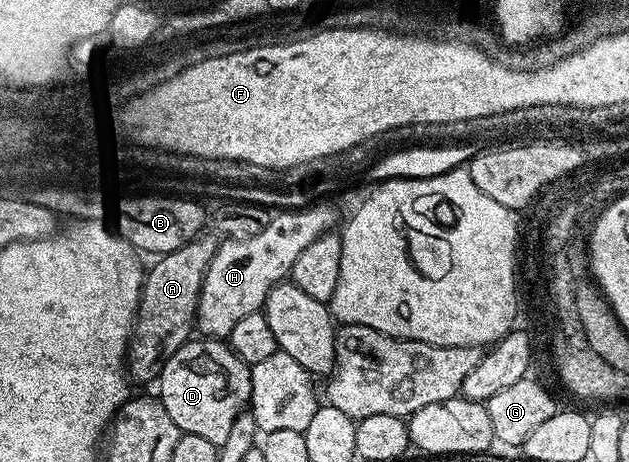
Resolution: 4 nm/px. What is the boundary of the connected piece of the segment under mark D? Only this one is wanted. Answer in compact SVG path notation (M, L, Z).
M192 337L188 339L186 343L181 345L181 349L177 349L177 353L173 353L173 357L169 357L163 362L163 368L157 380L157 388L158 387L159 392L157 392L157 398L160 403L165 405L165 413L169 413L169 417L173 417L173 421L179 427L180 432L184 435L205 437L205 441L213 441L216 445L223 444L229 434L229 429L233 426L233 421L237 420L239 414L246 412L249 404L252 402L251 367L241 357L237 357L237 353L232 351L224 340L212 339L210 337Z

